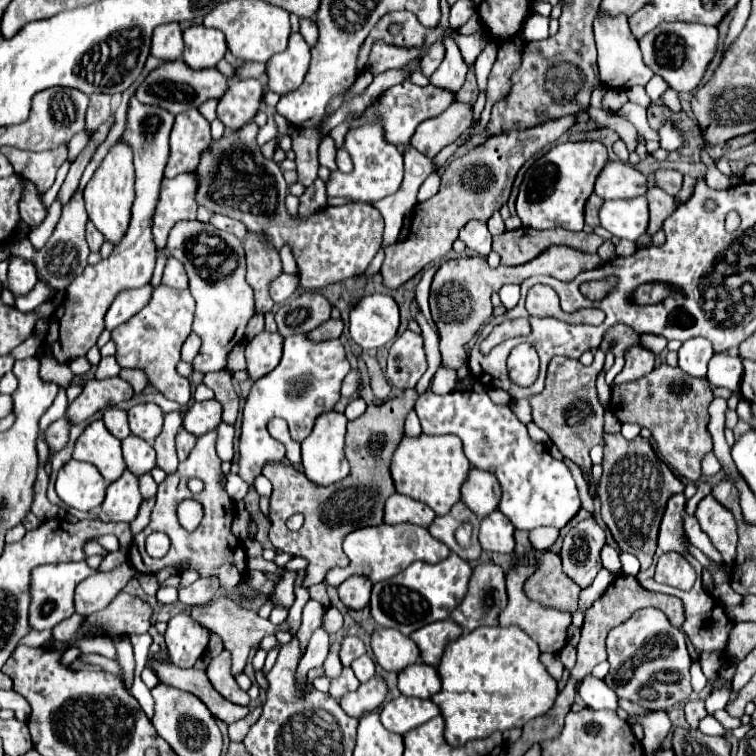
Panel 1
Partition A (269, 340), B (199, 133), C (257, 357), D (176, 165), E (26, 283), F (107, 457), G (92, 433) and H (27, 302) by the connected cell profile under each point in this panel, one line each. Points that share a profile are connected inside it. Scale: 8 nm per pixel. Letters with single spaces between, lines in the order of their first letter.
A C
B D
E
F G
H

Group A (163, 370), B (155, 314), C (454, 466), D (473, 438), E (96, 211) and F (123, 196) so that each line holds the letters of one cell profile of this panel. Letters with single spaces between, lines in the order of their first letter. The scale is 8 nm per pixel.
A B
C
D
E F

